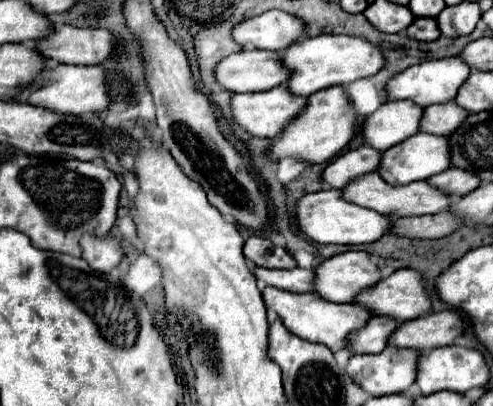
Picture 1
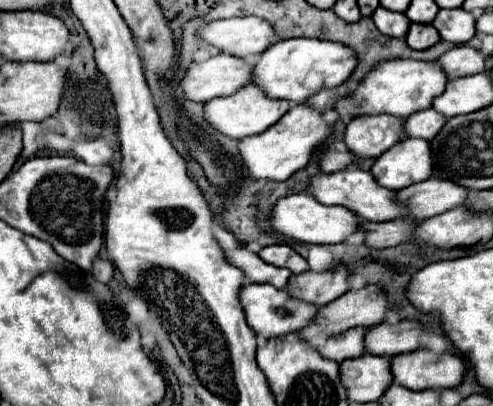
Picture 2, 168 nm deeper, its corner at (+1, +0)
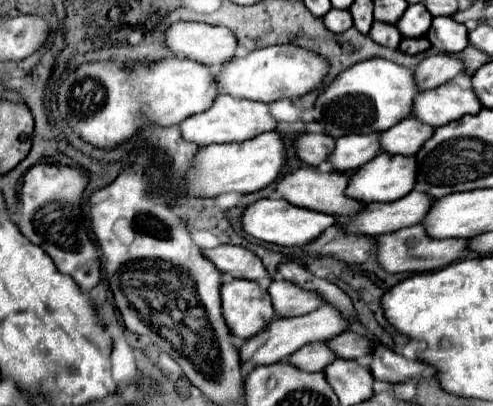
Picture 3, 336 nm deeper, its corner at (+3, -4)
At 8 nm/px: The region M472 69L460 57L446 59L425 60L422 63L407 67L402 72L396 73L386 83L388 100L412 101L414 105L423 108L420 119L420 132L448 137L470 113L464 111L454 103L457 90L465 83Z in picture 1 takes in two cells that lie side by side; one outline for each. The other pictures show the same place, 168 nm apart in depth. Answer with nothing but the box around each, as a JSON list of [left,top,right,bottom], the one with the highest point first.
[[386,57,472,109],[420,101,470,137]]

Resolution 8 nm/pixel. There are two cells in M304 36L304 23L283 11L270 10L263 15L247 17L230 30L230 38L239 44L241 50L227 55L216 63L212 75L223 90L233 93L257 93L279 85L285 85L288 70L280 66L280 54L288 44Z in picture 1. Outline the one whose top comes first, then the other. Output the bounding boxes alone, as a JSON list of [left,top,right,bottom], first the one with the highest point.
[[230,10,304,53],[212,49,288,93]]

